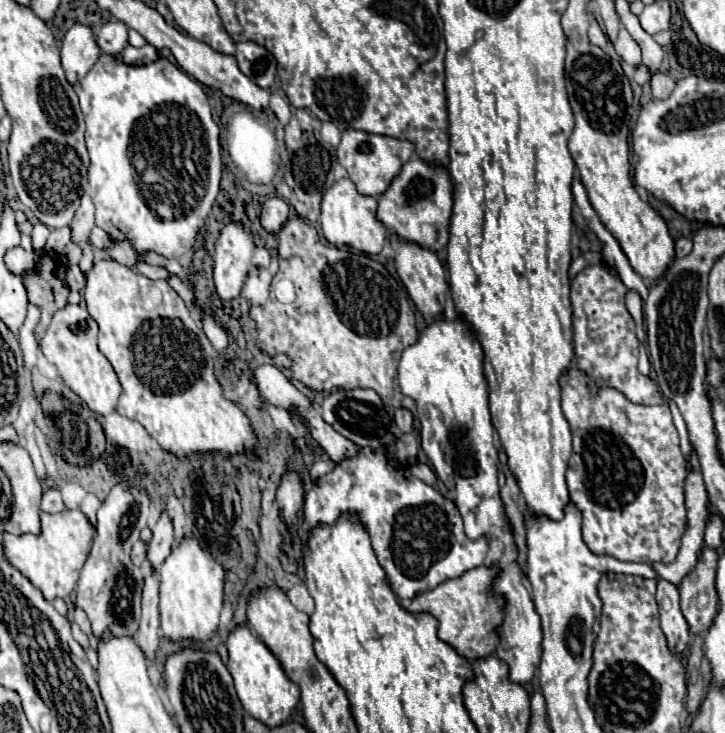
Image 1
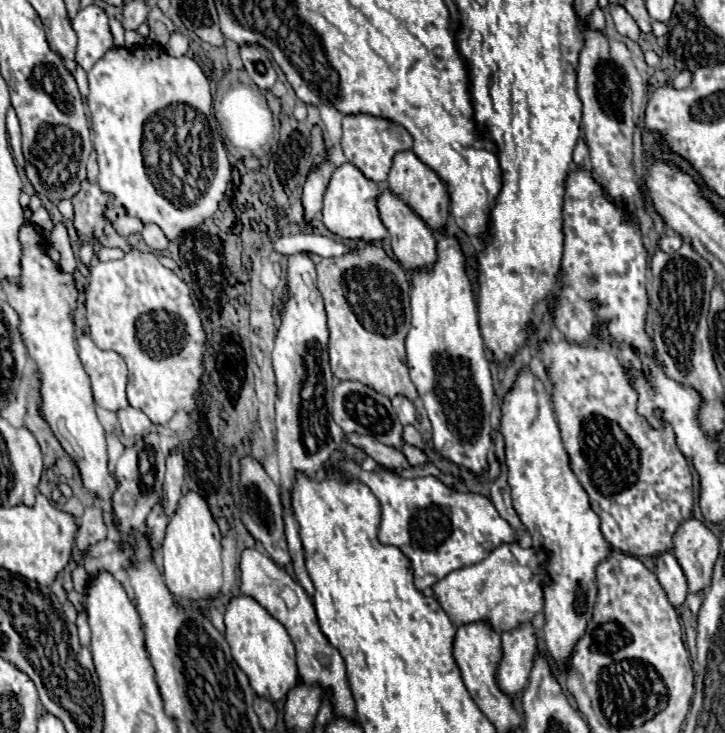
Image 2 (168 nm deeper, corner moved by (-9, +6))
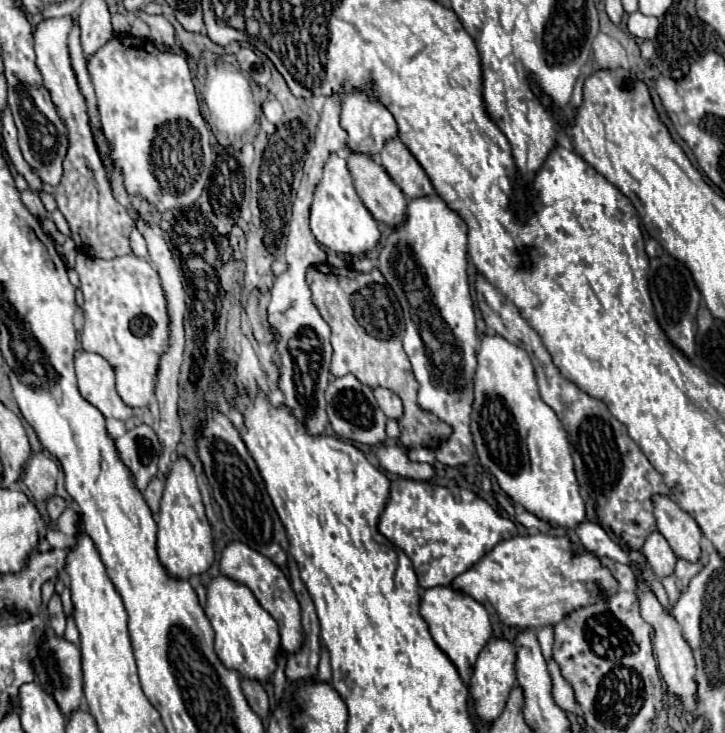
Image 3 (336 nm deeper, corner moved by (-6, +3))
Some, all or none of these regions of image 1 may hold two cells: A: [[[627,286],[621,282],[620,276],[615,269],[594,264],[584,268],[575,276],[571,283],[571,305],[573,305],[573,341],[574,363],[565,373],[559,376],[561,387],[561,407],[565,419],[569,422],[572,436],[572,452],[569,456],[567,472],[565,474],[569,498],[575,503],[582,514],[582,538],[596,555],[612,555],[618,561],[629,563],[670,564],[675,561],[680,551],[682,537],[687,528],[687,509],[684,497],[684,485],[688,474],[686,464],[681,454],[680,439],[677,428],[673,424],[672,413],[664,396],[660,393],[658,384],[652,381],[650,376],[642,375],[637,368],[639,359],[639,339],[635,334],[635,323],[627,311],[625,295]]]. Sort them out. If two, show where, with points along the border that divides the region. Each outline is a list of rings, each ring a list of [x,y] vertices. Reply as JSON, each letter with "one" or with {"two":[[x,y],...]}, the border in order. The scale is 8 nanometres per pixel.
{"A":{"two":[[574,362],[598,386],[613,386],[633,402],[645,405],[665,402]]}}

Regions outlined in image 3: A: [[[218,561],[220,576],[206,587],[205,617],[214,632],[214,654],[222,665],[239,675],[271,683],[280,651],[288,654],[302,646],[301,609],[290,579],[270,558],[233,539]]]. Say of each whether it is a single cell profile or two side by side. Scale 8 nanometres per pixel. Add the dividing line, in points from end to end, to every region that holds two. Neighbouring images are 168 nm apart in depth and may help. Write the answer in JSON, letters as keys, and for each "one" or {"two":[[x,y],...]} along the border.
{"A":{"two":[[221,575],[226,575],[242,583],[271,616],[277,624],[282,650]]}}

